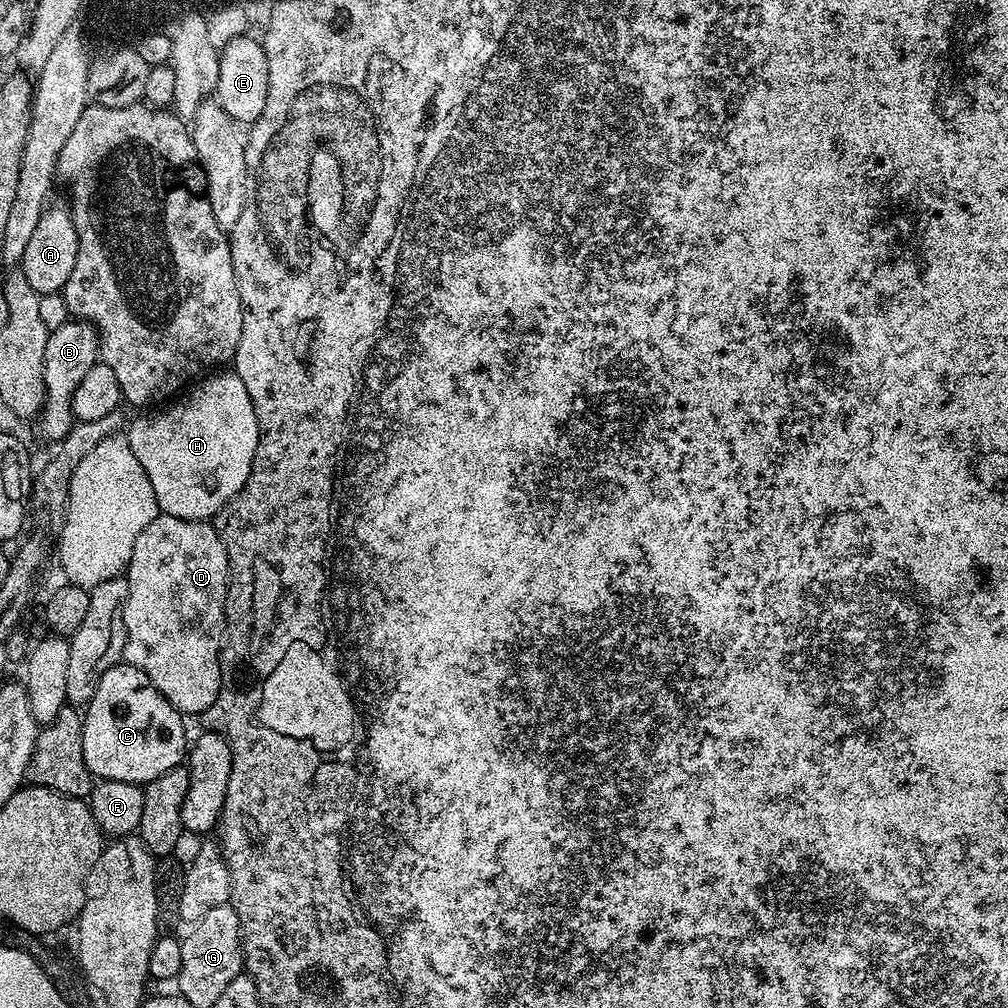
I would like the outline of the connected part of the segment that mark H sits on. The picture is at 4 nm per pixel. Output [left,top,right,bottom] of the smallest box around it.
[126,370,260,522]

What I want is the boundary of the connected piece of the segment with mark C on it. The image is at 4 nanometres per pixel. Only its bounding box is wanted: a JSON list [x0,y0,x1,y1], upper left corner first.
[82,662,185,786]

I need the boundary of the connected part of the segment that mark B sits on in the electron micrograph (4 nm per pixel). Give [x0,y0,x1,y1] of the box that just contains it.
[38,318,100,442]

